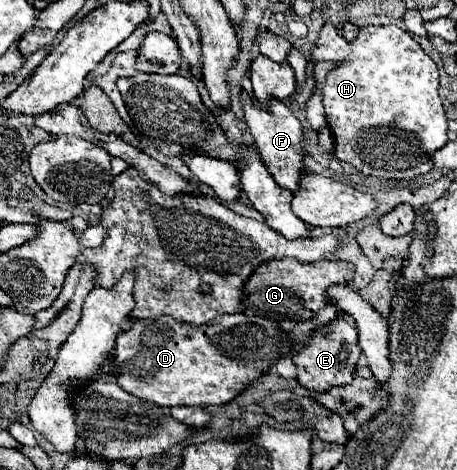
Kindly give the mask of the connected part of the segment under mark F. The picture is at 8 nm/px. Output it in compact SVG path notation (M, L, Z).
M243 93L241 97L243 97L245 121L251 129L251 135L255 137L255 147L257 147L257 153L261 155L261 161L265 163L265 167L269 167L269 173L273 175L273 179L279 187L295 193L299 189L299 179L305 173L305 167L303 167L305 151L303 151L301 123L281 101L273 99L273 101L269 101L269 105L261 107L259 101L249 99L247 93Z

